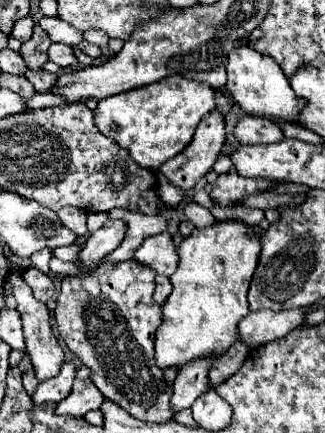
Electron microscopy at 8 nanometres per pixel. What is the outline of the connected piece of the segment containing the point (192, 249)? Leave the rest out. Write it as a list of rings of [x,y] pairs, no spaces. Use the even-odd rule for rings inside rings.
[[[223,221],[215,223],[205,229],[195,229],[181,245],[179,245],[179,267],[171,275],[173,291],[167,297],[165,305],[161,305],[163,321],[155,333],[155,363],[159,369],[167,371],[169,367],[181,369],[191,361],[197,359],[215,359],[239,339],[237,325],[249,313],[247,305],[247,291],[251,277],[257,267],[259,259],[259,235],[249,237],[247,227],[237,221]]]

